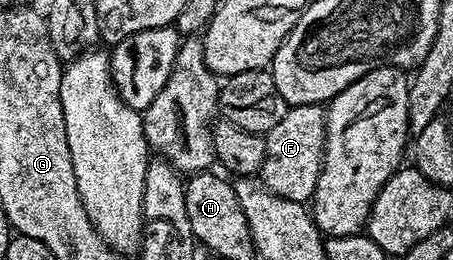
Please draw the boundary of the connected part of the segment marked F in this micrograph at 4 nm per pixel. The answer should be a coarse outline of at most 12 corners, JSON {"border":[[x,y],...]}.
{"border":[[290,107],[267,131],[261,183],[288,201],[314,198],[325,110]]}

